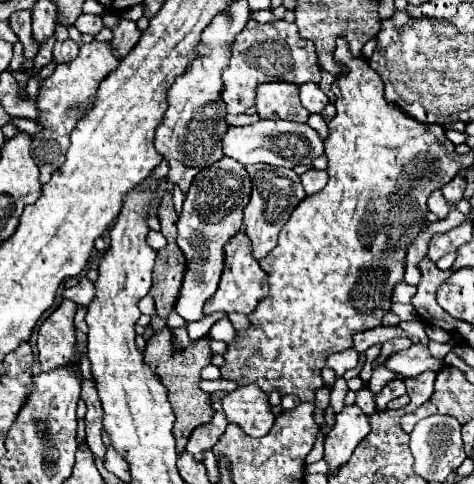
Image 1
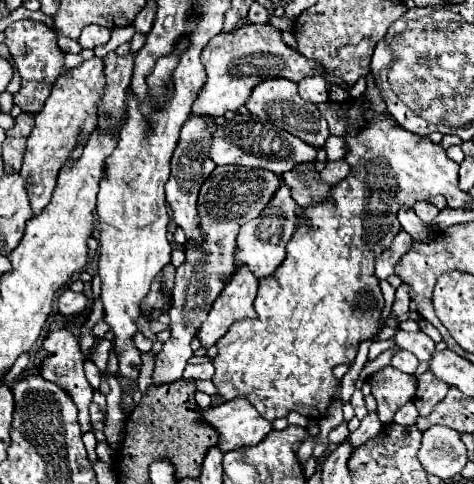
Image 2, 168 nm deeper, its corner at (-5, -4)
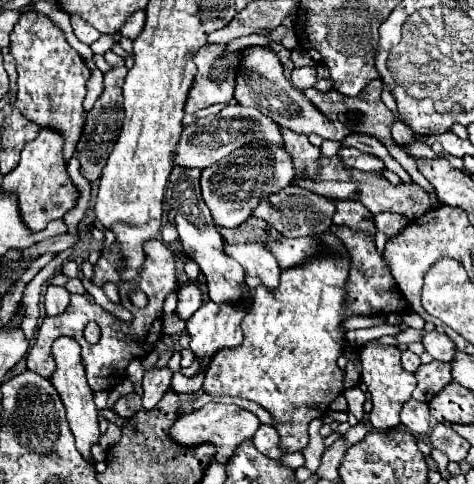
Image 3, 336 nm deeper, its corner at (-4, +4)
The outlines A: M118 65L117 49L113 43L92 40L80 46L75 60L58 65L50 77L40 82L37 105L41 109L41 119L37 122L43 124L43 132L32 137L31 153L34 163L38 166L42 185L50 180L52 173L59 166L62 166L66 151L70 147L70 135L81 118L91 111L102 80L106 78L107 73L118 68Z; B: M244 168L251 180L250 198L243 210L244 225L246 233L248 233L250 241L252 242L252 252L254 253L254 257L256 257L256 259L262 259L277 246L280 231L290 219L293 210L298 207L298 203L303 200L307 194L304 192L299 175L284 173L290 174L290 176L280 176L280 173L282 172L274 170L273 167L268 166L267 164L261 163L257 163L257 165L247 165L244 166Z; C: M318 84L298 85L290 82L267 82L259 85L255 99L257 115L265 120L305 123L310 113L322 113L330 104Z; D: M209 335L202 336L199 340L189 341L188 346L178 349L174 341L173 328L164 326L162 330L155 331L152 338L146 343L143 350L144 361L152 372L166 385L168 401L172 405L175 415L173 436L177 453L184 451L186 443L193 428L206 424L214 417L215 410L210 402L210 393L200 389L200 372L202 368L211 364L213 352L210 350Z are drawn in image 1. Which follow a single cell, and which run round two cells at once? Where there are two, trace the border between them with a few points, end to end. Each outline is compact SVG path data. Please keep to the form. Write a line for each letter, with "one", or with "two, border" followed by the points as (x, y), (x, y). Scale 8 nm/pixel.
A: one
B: one
C: two, border (299, 87), (298, 97), (301, 105), (309, 113)
D: one

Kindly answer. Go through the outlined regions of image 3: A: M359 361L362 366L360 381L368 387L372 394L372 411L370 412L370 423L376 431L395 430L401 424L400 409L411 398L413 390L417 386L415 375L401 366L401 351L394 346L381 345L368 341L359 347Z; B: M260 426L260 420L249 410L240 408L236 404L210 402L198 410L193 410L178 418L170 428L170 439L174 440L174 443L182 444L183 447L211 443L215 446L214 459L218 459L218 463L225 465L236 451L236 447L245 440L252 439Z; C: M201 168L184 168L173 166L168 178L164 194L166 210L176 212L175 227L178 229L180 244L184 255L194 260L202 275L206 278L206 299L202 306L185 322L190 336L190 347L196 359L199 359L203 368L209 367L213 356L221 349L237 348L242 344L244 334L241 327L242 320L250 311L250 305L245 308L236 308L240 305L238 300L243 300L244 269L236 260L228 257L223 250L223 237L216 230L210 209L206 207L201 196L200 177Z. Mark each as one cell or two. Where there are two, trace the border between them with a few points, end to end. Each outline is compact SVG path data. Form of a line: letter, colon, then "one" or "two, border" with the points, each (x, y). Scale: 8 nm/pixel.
A: one
B: one
C: two, border (206, 297), (209, 296), (215, 302), (234, 302), (236, 304)

